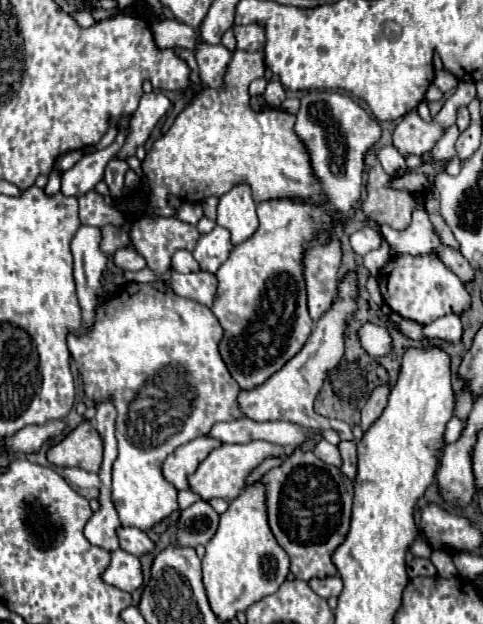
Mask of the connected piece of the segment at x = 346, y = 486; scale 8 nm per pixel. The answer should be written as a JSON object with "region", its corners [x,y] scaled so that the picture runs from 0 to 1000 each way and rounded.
{"region":[[[613,718],[576,750],[551,756],[542,769],[555,772],[555,837],[576,872],[600,891],[600,917],[617,929],[696,923],[683,891],[725,846],[729,769],[704,750],[671,744],[650,724],[629,724],[625,718]]]}

